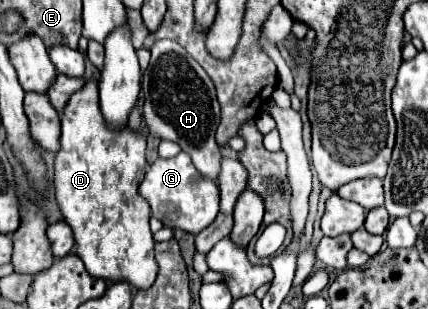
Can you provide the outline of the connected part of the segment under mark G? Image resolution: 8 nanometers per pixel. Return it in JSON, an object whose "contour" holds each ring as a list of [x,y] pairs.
{"contour":[[[179,152],[173,158],[157,158],[149,166],[149,172],[139,186],[139,194],[149,202],[151,214],[157,220],[161,220],[169,228],[181,228],[189,234],[199,234],[219,214],[217,184],[201,176],[185,152]]]}

